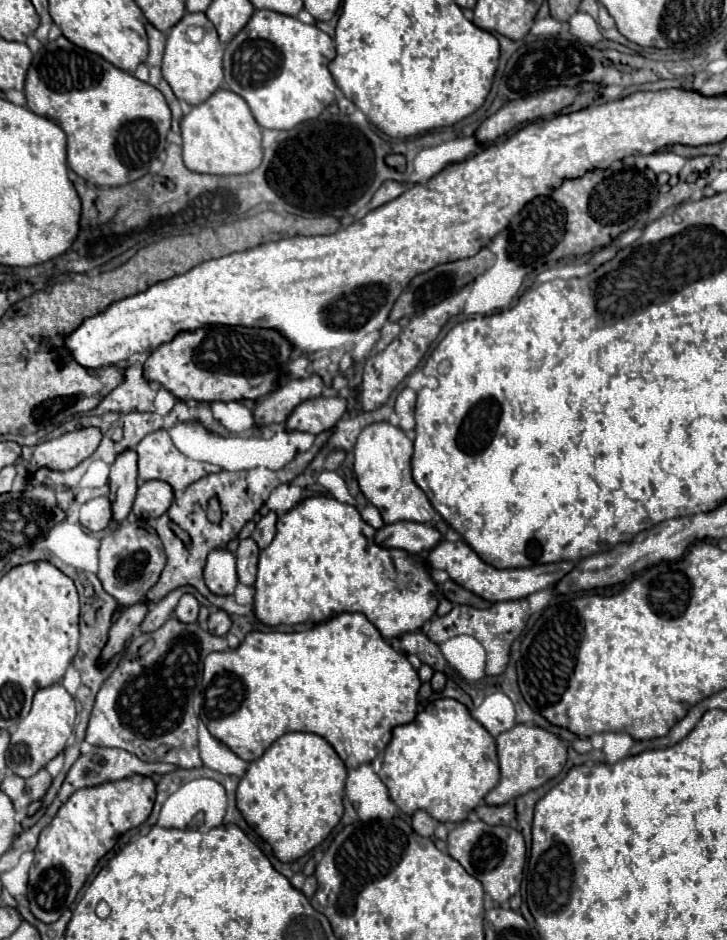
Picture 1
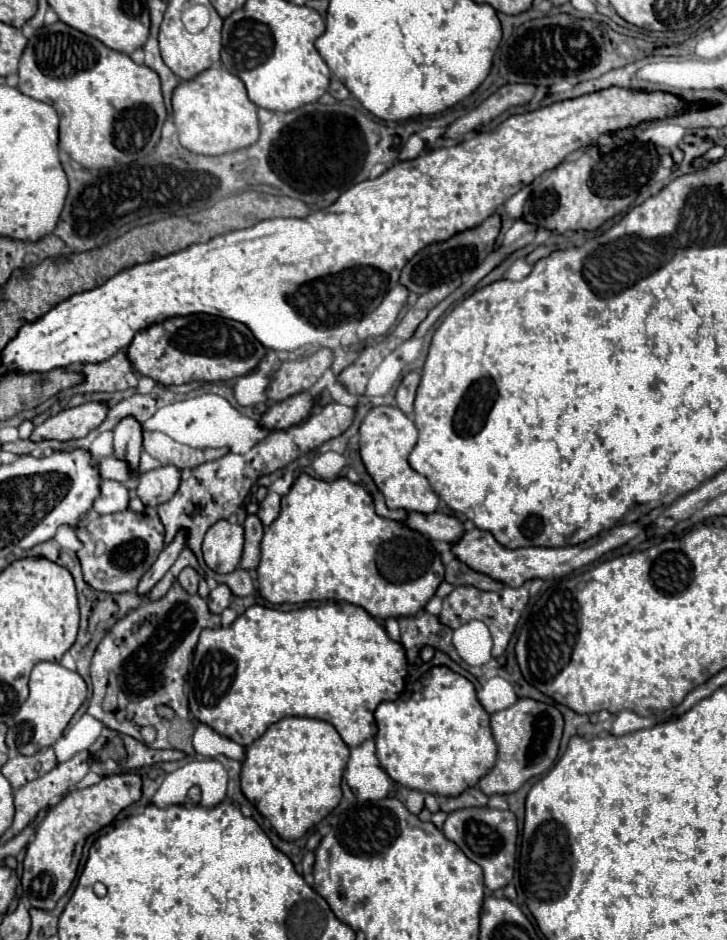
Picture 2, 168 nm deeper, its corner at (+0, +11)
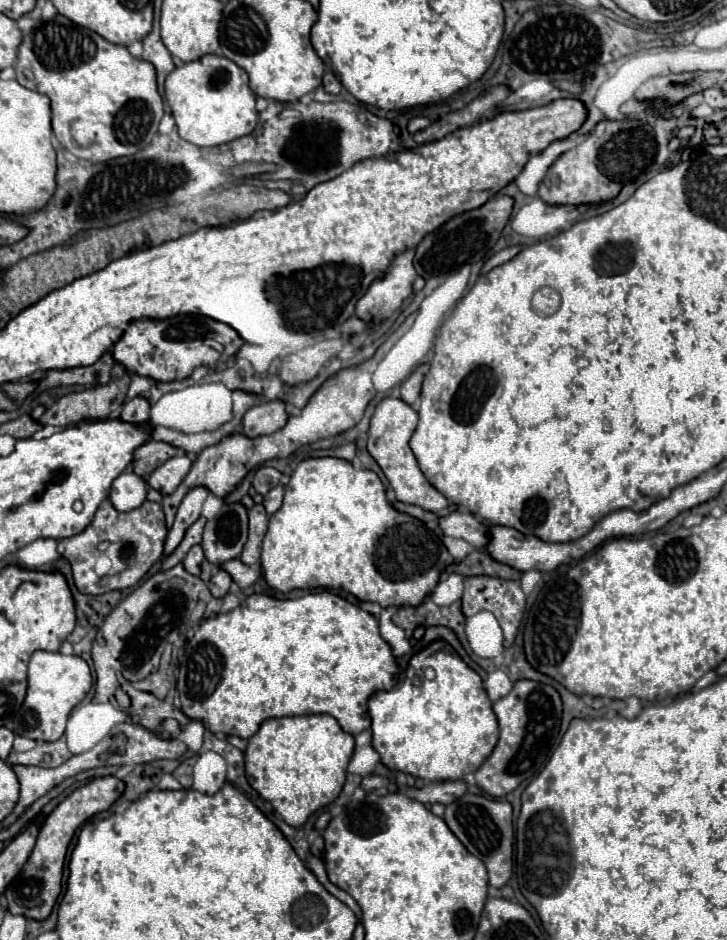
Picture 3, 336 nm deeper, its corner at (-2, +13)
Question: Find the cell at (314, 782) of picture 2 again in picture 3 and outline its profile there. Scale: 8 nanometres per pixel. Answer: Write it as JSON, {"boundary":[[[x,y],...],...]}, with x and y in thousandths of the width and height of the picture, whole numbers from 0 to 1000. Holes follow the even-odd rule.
{"boundary":[[[455,761],[367,765],[343,786],[337,799],[337,824],[345,837],[362,850],[373,852],[400,880],[411,880],[428,865],[464,850],[475,835],[486,795],[486,782],[475,780]]]}

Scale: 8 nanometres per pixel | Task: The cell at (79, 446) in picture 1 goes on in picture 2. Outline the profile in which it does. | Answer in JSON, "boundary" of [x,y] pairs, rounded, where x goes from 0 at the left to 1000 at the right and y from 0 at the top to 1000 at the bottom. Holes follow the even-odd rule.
{"boundary":[[[117,429],[103,435],[84,437],[76,444],[67,444],[62,450],[51,452],[43,461],[43,467],[76,467],[76,469],[98,469],[122,463],[133,456],[147,444],[144,429]]]}

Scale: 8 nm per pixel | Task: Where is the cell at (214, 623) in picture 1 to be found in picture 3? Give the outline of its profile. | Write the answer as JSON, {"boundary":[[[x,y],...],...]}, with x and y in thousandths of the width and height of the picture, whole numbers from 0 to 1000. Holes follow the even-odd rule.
{"boundary":[[[301,605],[301,607],[287,616],[287,627],[290,627],[293,635],[307,635],[307,633],[312,633],[315,622],[318,622],[318,614],[315,614],[315,610],[307,607],[307,605]]]}

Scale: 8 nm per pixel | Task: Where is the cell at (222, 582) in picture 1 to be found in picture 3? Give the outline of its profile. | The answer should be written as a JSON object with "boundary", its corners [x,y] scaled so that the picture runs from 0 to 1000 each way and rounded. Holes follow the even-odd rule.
{"boundary":[[[309,535],[298,550],[282,556],[276,582],[282,595],[307,601],[331,590],[340,576],[340,541],[331,535]]]}

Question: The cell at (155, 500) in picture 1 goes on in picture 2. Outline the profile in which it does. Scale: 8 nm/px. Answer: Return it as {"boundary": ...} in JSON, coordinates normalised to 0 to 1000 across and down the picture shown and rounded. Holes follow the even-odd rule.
{"boundary":[[[227,495],[210,501],[202,501],[191,507],[188,529],[197,533],[197,537],[216,539],[241,527],[246,518],[246,507],[249,503],[238,495]]]}

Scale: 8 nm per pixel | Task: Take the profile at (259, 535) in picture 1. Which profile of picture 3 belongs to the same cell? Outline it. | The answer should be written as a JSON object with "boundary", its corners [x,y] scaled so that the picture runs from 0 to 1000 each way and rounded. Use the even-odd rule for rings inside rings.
{"boundary":[[[389,516],[376,518],[367,527],[362,527],[362,537],[370,548],[376,548],[389,537]]]}

